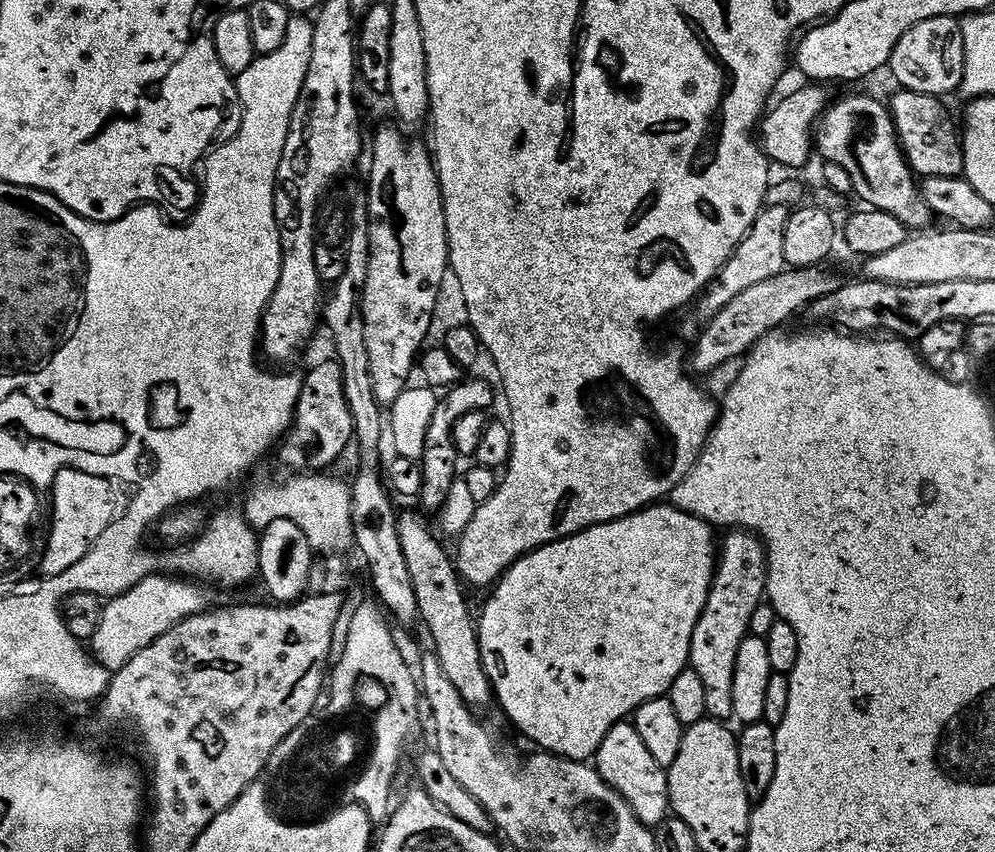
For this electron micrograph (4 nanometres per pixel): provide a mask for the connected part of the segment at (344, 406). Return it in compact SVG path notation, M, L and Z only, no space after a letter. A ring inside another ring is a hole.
M335 358L320 360L307 373L303 373L296 413L292 426L284 433L280 444L280 456L288 460L289 469L304 474L309 470L324 470L344 452L344 447L353 439L352 415L342 386L340 361Z

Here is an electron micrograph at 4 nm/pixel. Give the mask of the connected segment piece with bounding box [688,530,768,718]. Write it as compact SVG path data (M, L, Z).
M732 530L723 537L718 548L716 573L712 575L712 585L706 598L706 606L702 606L702 614L694 626L694 634L690 638L688 662L702 681L706 689L706 713L712 718L728 718L732 716L734 687L734 658L738 655L738 646L742 638L748 635L748 623L754 606L758 606L766 596L764 583L768 573L768 559L764 557L764 546L759 536L743 530Z

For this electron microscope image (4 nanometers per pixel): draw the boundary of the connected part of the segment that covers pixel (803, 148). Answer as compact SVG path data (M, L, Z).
M804 82L801 88L784 96L769 107L760 117L758 143L773 165L785 164L788 168L800 168L814 152L814 129L829 107L828 92L823 83Z

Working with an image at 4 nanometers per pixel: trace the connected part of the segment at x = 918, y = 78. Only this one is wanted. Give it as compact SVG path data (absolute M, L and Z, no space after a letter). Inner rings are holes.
M939 16L938 18L926 18L926 22L918 22L898 38L894 50L890 54L887 67L892 68L892 76L897 80L901 89L910 92L921 92L927 96L947 97L947 92L955 93L962 82L964 73L964 43L962 42L962 30L960 20L955 16Z

